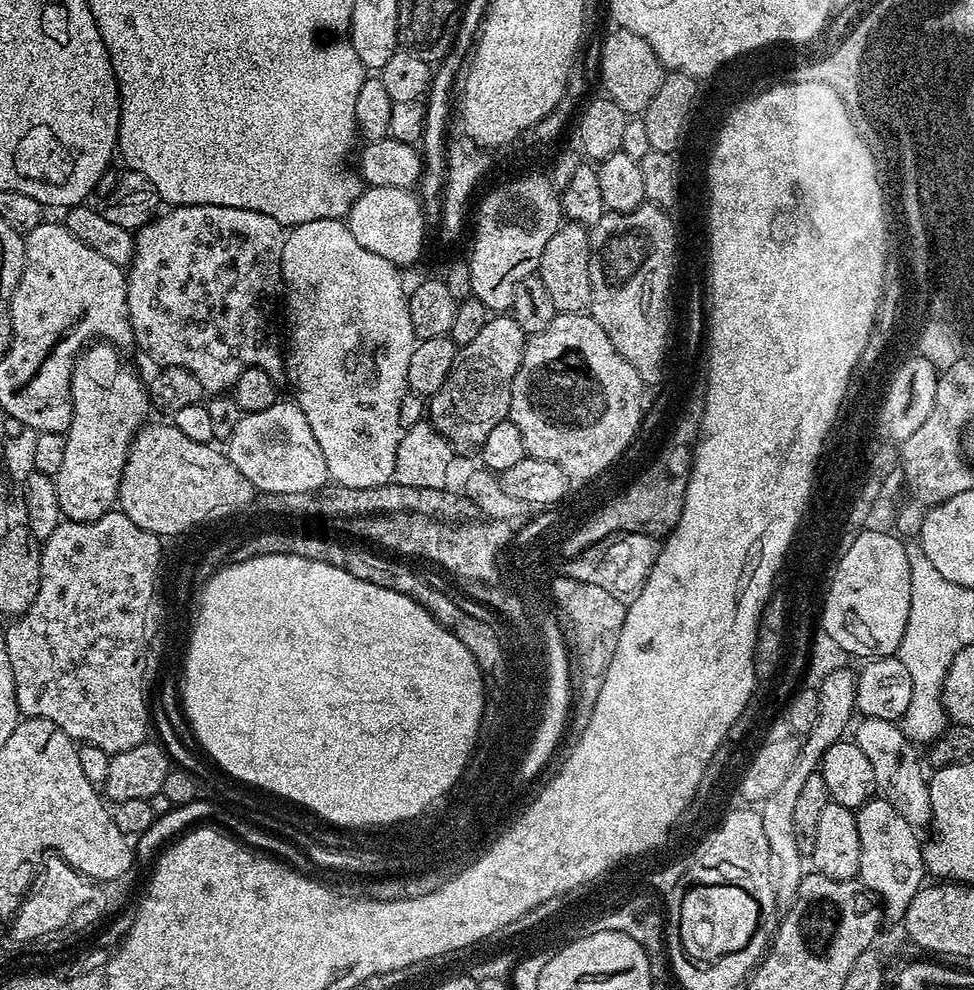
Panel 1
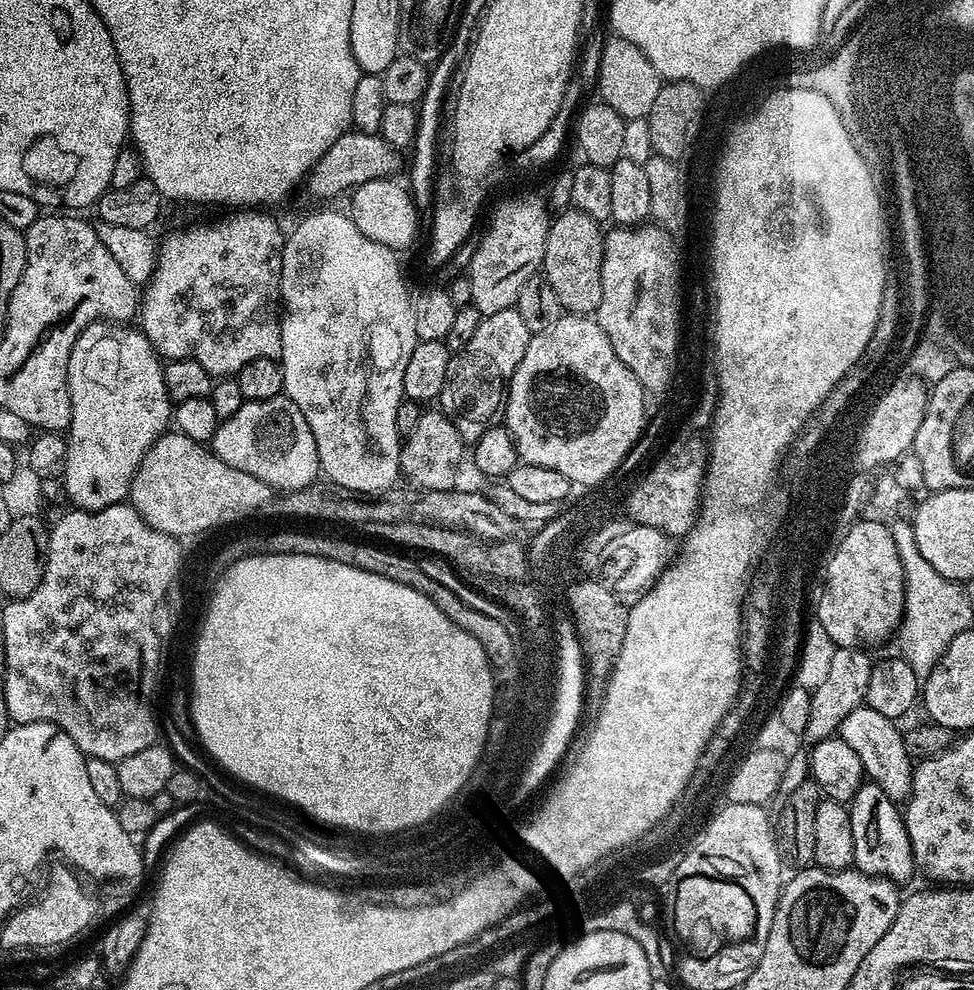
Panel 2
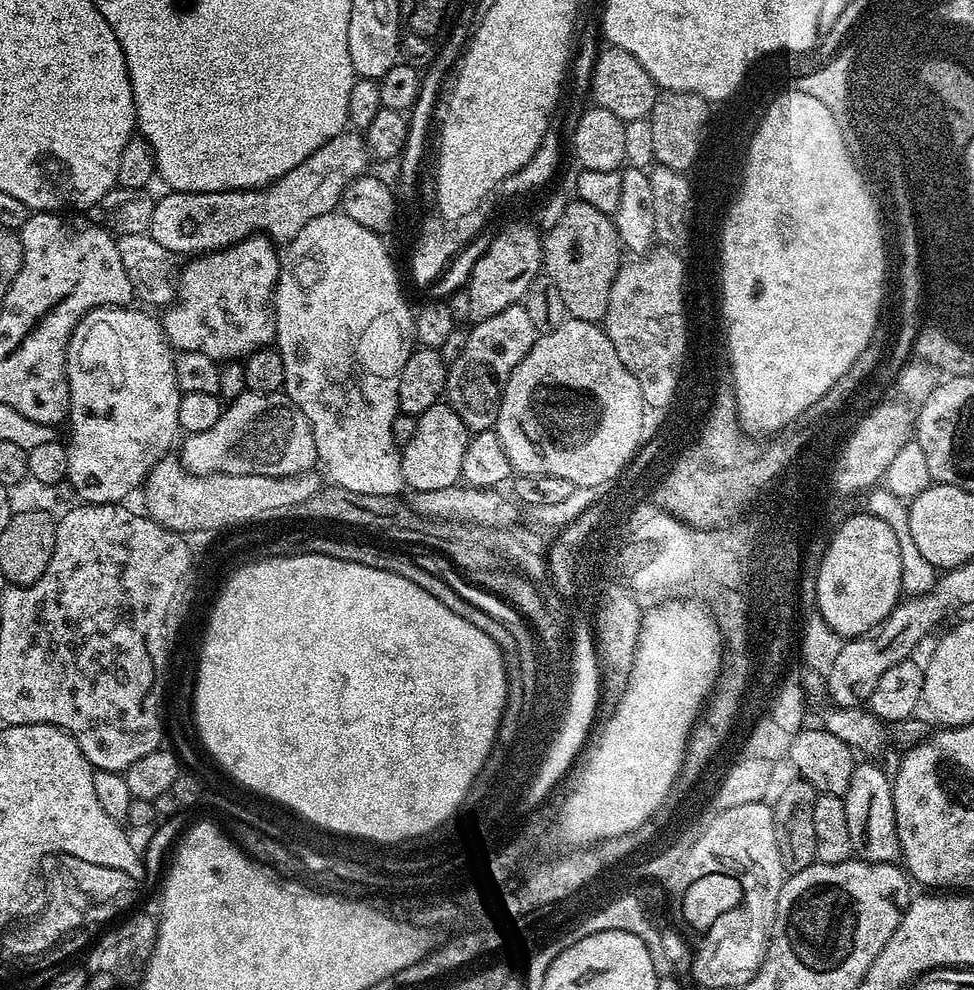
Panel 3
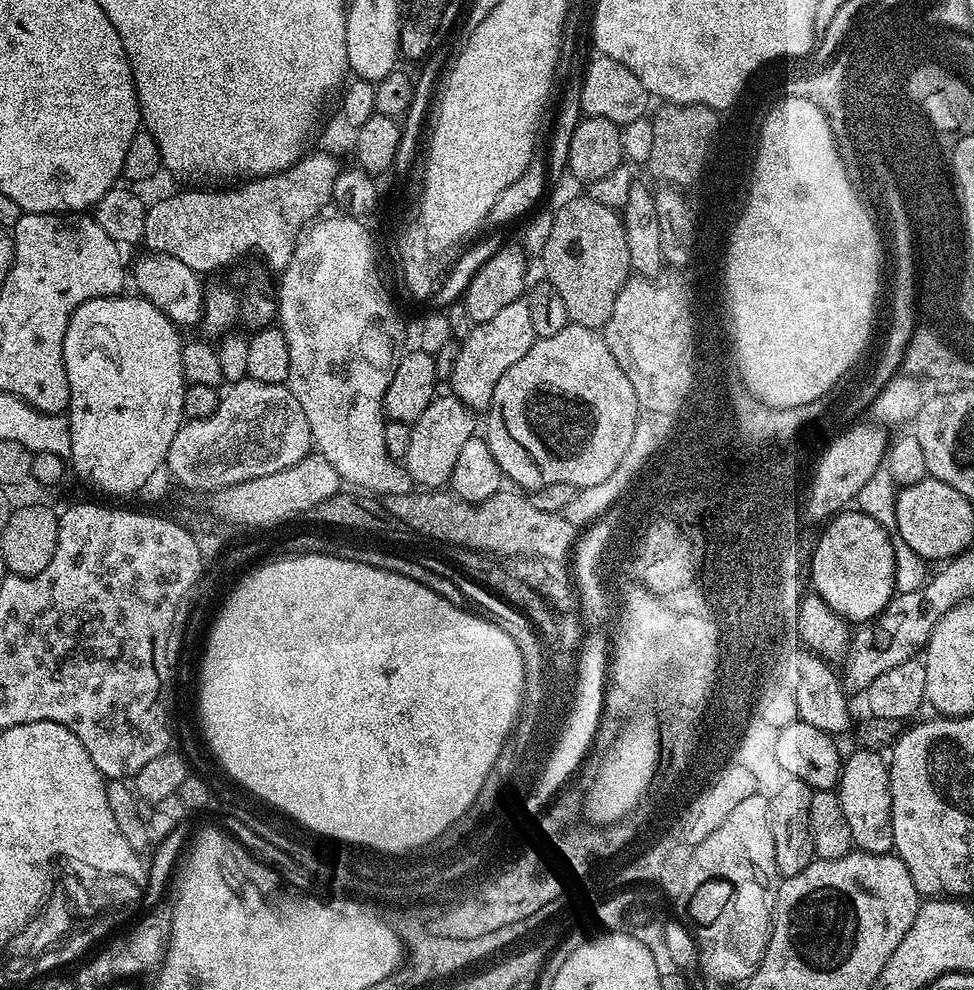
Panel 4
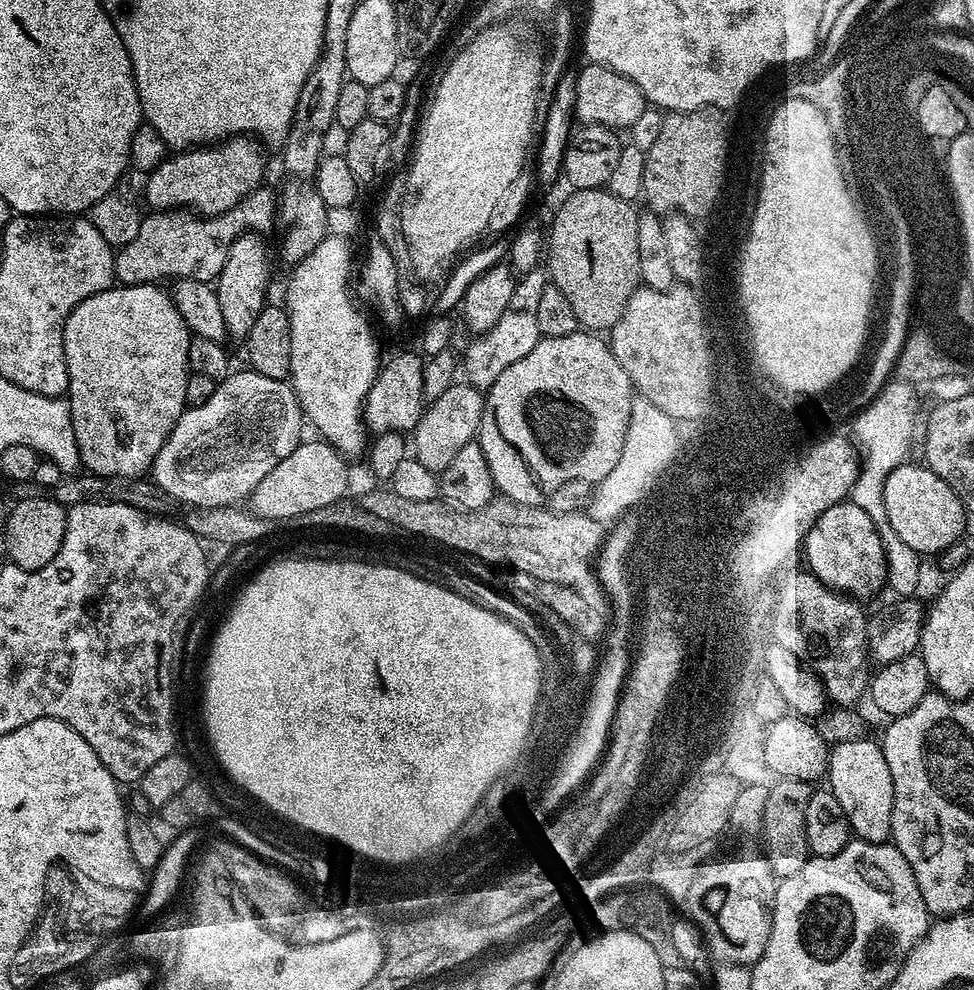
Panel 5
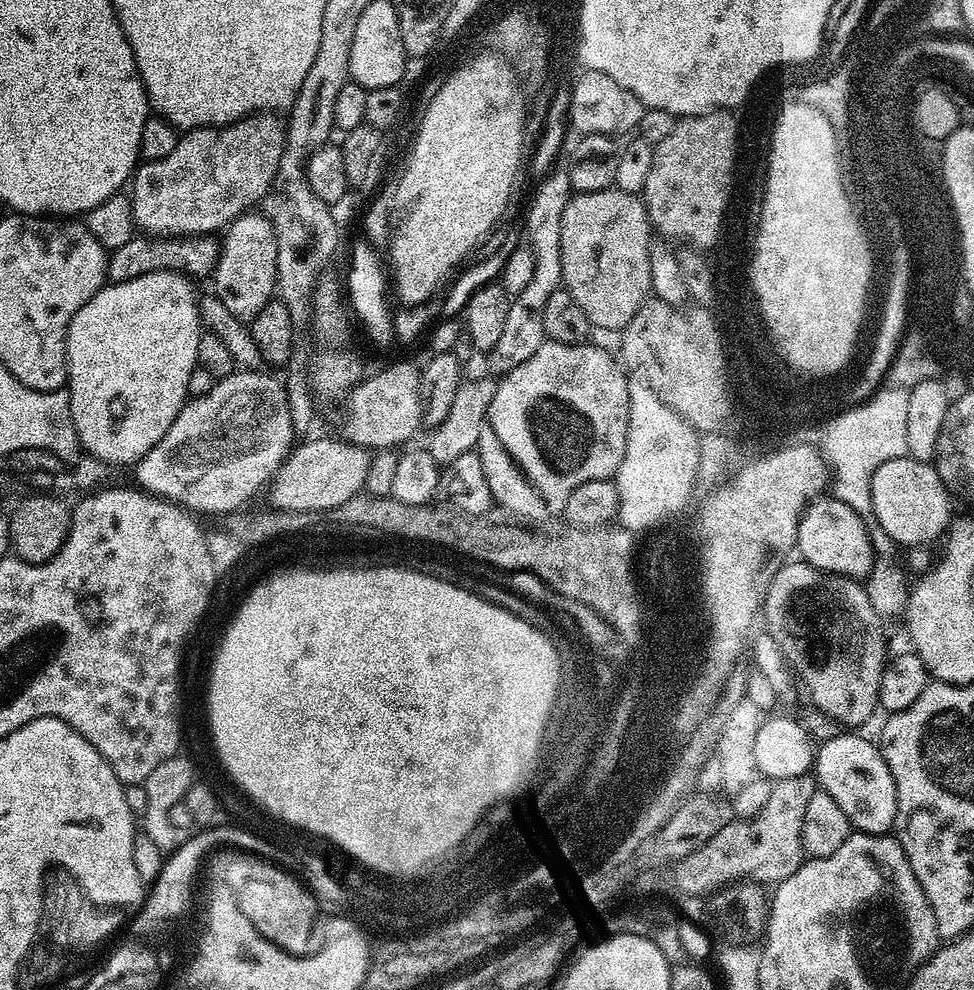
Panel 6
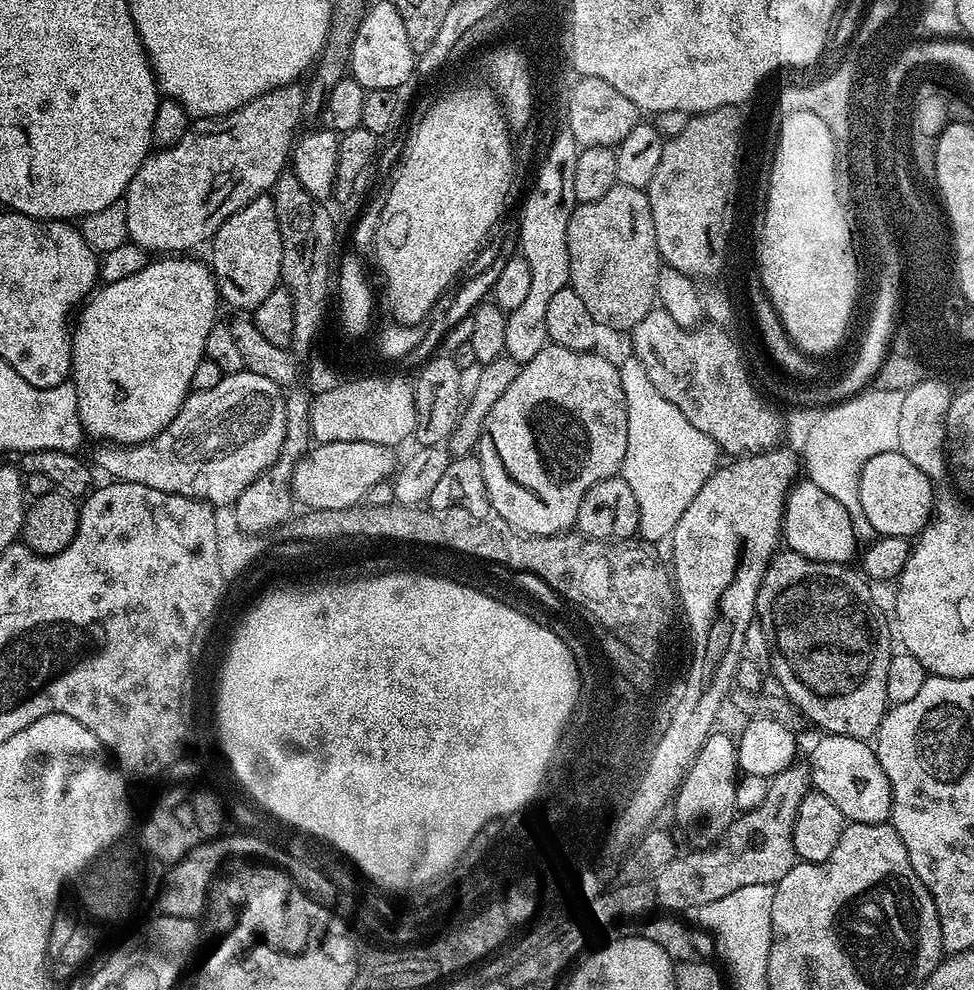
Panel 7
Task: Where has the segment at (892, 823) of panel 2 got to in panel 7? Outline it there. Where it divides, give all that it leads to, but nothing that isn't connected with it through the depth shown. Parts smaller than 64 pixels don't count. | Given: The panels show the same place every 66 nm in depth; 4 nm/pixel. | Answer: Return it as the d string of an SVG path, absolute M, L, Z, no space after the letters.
M824 734L821 740L812 748L812 760L810 767L812 770L812 787L817 792L826 794L838 810L842 810L845 821L853 824L883 824L892 815L892 787L886 778L886 770L876 757L876 749L867 739L859 740L849 736L833 736Z

